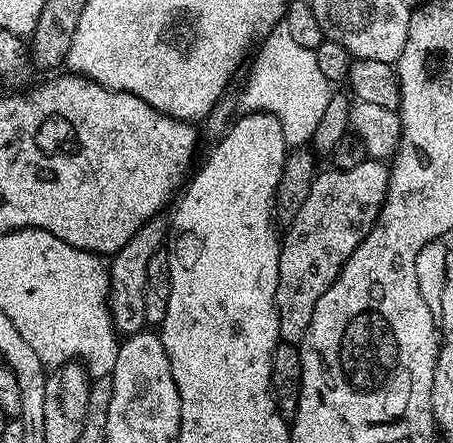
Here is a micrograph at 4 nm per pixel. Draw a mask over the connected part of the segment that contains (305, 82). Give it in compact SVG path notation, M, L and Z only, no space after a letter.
M279 24L271 28L269 34L265 38L261 39L260 47L262 48L258 52L258 60L254 64L254 68L250 72L250 79L246 82L246 87L242 90L242 102L240 98L240 106L243 111L249 112L251 114L271 114L276 116L276 120L280 120L280 128L284 132L284 140L286 141L287 147L290 148L302 148L307 145L313 139L314 133L316 132L316 126L320 123L320 118L324 114L324 110L328 105L329 98L332 93L332 83L320 73L320 68L316 64L316 56L314 55L313 50L308 48L303 48L298 41L293 38L290 33L288 33L288 28L284 24Z

